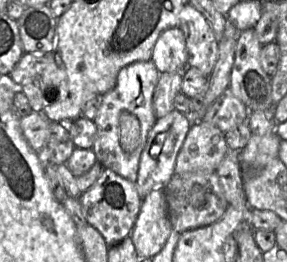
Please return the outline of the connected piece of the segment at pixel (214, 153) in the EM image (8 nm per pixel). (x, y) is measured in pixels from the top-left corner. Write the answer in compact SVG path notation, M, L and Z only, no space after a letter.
M194 122L179 150L175 173L216 171L230 149L225 134L217 127L203 122Z

